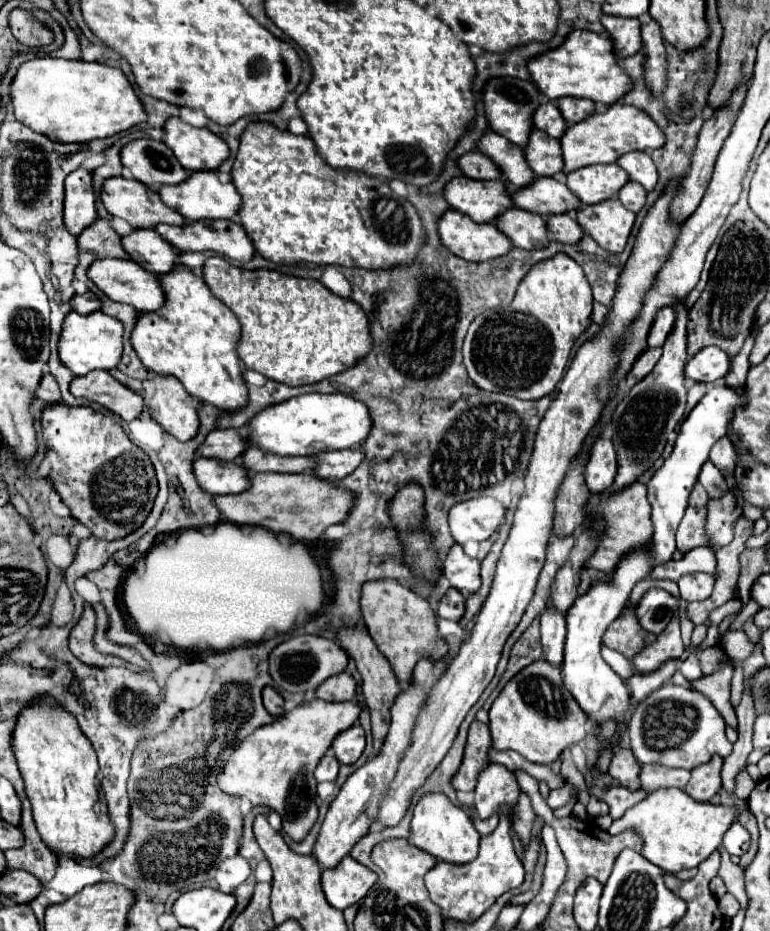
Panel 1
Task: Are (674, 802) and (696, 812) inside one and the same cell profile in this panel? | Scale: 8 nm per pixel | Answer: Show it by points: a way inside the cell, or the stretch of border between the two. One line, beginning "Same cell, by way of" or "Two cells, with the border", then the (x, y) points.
Same cell, by way of (678, 812)

